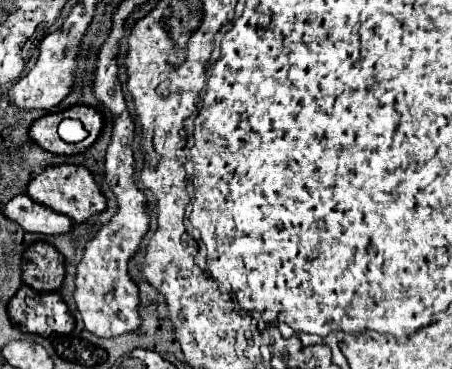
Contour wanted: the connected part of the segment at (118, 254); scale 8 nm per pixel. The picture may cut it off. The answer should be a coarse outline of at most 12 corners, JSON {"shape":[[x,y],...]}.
{"shape":[[112,18],[92,80],[114,118],[104,176],[118,210],[84,246],[74,300],[88,332],[140,326],[128,260],[148,230]]}

